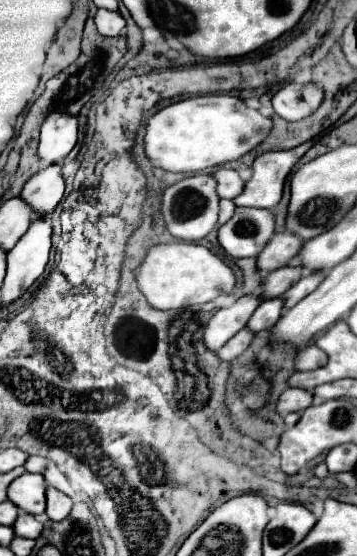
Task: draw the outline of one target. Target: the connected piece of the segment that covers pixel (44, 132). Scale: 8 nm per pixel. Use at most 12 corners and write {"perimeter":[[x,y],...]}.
{"perimeter":[[51,111],[41,125],[39,157],[67,157],[79,135],[77,115]]}

